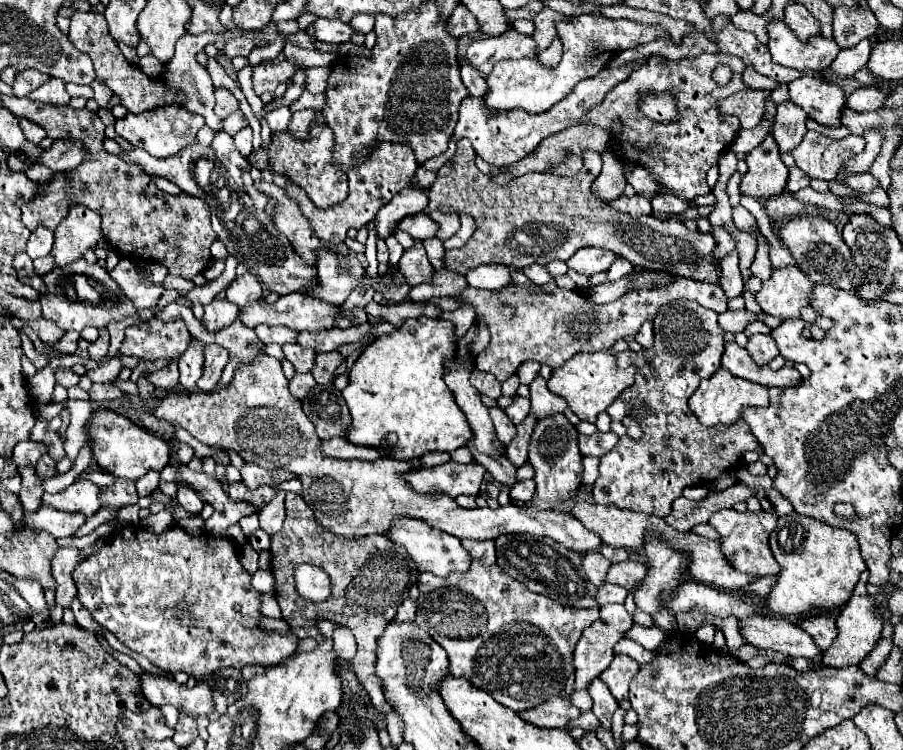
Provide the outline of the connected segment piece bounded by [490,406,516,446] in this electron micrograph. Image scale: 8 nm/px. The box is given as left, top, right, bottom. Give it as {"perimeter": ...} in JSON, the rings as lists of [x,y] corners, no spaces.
{"perimeter":[[[496,406],[496,408],[490,408],[490,418],[492,418],[492,422],[494,422],[498,440],[500,440],[504,446],[508,446],[508,444],[514,440],[514,436],[516,436],[516,426],[506,418],[504,410],[498,408],[498,406]]]}

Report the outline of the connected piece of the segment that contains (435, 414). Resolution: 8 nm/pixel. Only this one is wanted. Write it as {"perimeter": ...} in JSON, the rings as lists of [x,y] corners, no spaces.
{"perimeter":[[[422,318],[404,322],[392,334],[378,336],[350,370],[350,384],[342,390],[342,396],[352,414],[352,426],[348,430],[348,440],[354,444],[382,448],[388,458],[410,460],[420,458],[428,452],[452,452],[472,438],[472,430],[464,412],[454,402],[454,394],[444,384],[444,364],[456,360],[456,334],[454,324],[442,318]]]}

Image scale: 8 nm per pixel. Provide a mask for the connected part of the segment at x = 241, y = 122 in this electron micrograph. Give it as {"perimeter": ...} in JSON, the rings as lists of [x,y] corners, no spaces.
{"perimeter":[[[240,110],[234,112],[234,114],[230,114],[230,118],[222,120],[222,132],[230,134],[230,136],[238,134],[242,128],[246,128],[246,118],[244,118],[244,114]]]}

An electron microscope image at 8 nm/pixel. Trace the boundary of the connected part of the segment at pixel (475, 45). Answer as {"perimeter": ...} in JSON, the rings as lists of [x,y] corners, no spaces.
{"perimeter":[[[510,28],[502,36],[472,42],[468,46],[466,58],[476,70],[480,70],[484,76],[488,76],[494,62],[518,60],[518,58],[536,58],[534,46],[536,46],[536,42],[532,36],[524,36],[524,34],[516,32],[514,28]]]}

